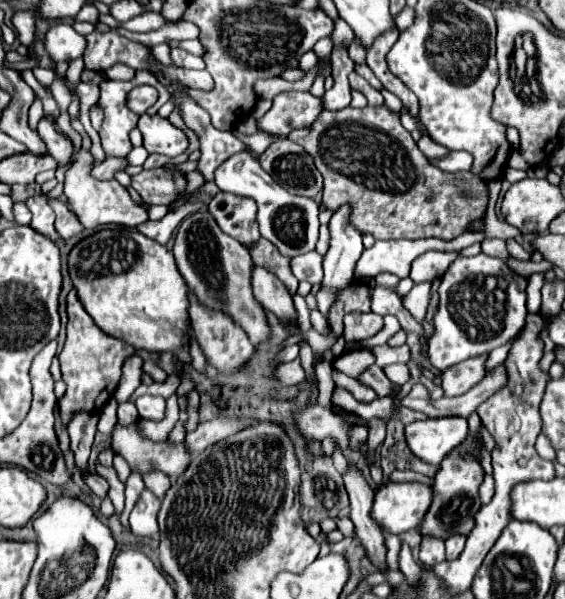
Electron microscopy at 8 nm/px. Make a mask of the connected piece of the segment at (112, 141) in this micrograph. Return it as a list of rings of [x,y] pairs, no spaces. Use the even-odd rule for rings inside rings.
[[[138,70],[136,72],[136,76],[132,78],[132,80],[128,80],[128,82],[116,82],[116,80],[102,80],[102,84],[100,84],[100,106],[104,108],[104,122],[102,122],[102,128],[100,128],[100,140],[102,140],[102,148],[104,148],[104,152],[106,152],[106,156],[128,156],[128,152],[132,150],[132,142],[130,142],[130,130],[134,130],[136,128],[136,122],[138,122],[138,114],[134,114],[132,110],[128,110],[128,106],[126,106],[126,94],[134,88],[134,86],[138,86],[138,84],[150,84],[150,86],[154,86],[156,90],[158,90],[158,102],[152,106],[152,108],[148,108],[148,114],[156,114],[158,112],[158,108],[162,106],[162,104],[166,104],[168,100],[170,100],[170,94],[168,94],[168,90],[166,90],[166,86],[154,76],[154,74],[150,74],[150,72],[146,72],[146,70]]]

